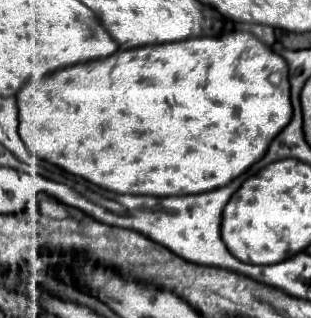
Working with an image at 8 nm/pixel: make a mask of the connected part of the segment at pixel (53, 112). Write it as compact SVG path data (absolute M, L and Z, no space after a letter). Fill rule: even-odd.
M224 32L218 36L191 38L187 42L171 42L159 46L143 46L115 52L111 58L95 60L79 66L71 66L67 70L59 70L49 76L30 76L27 84L17 94L19 108L19 128L21 138L41 160L47 160L75 176L81 176L105 190L117 194L149 195L149 196L179 196L179 194L199 194L213 188L221 188L247 172L255 162L263 158L273 138L287 126L291 120L290 84L287 62L275 54L269 46L265 46L251 32Z

